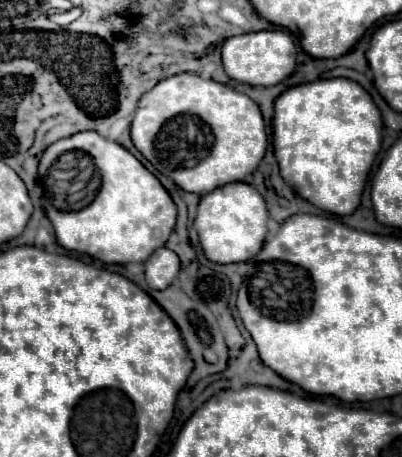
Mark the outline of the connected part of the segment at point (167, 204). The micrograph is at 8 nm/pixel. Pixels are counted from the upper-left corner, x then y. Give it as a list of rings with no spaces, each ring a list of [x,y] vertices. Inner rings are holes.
[[[78,132],[50,144],[42,154],[40,170],[48,170],[66,150],[82,150],[92,156],[102,176],[102,188],[98,196],[78,212],[60,212],[54,206],[46,208],[60,246],[88,254],[106,264],[128,264],[144,262],[150,252],[166,244],[176,224],[176,204],[154,174],[150,174],[126,148],[102,138],[98,132]]]

